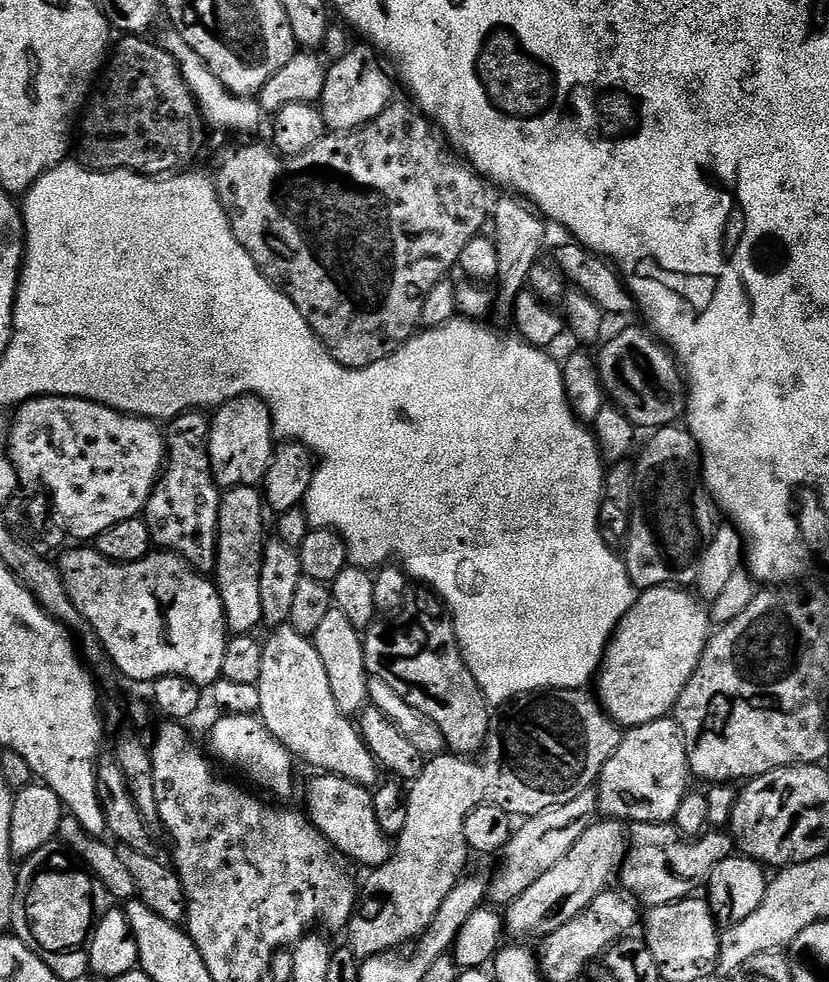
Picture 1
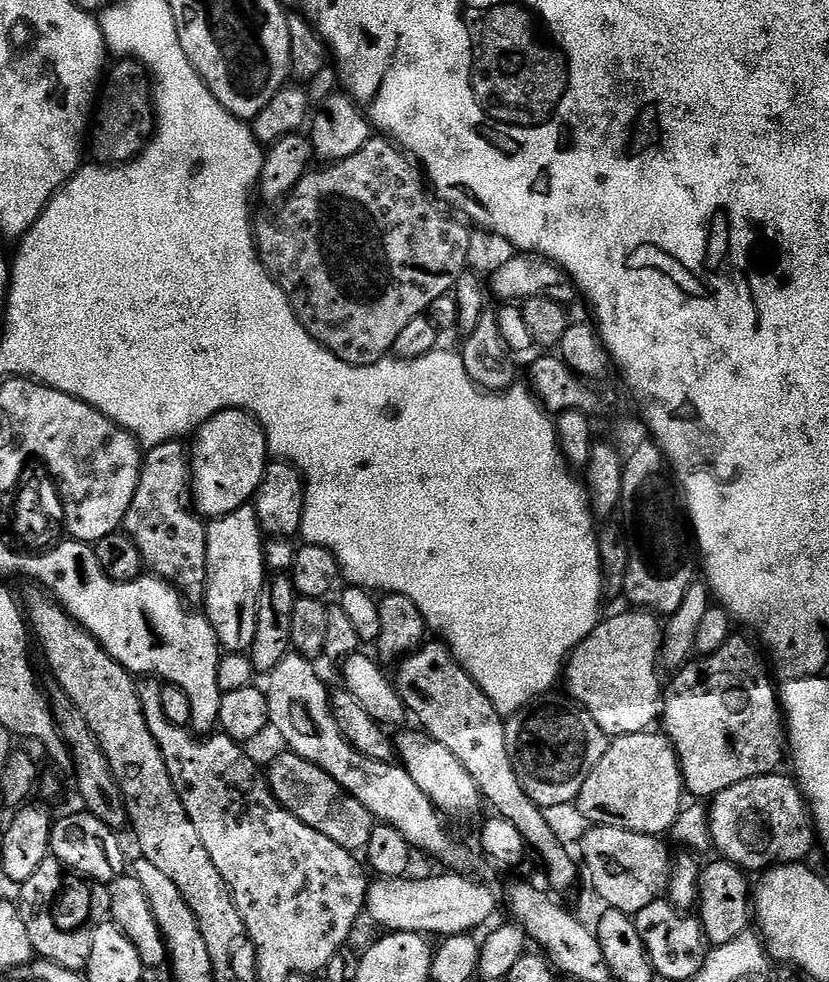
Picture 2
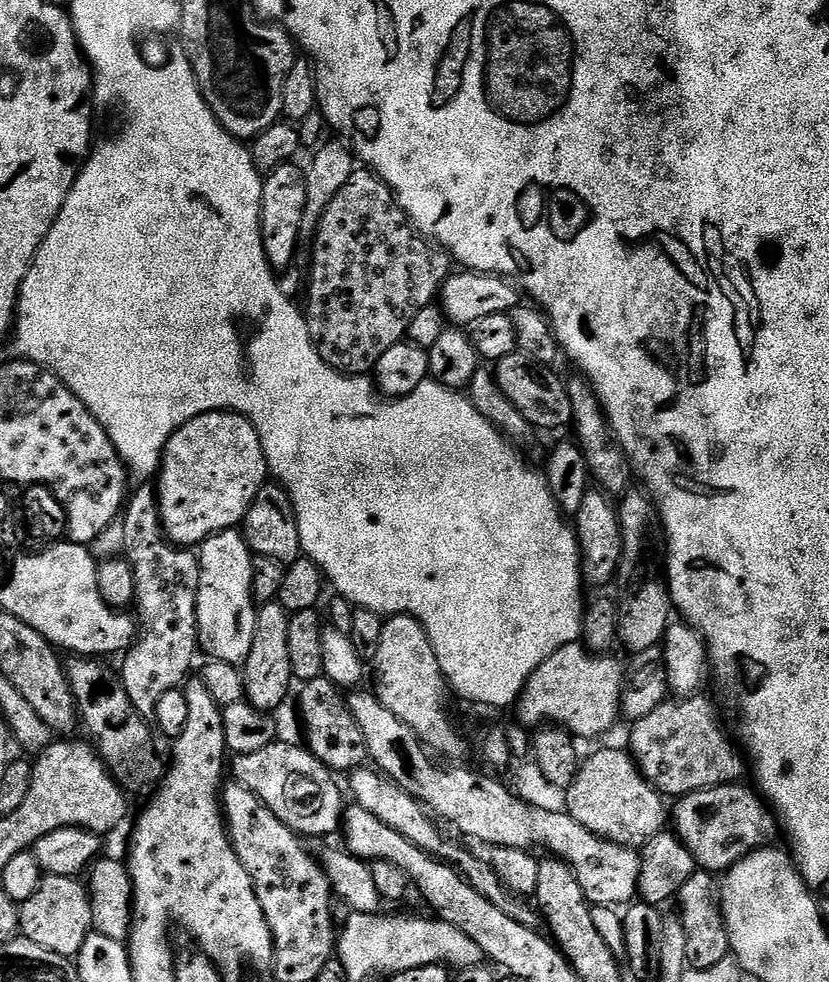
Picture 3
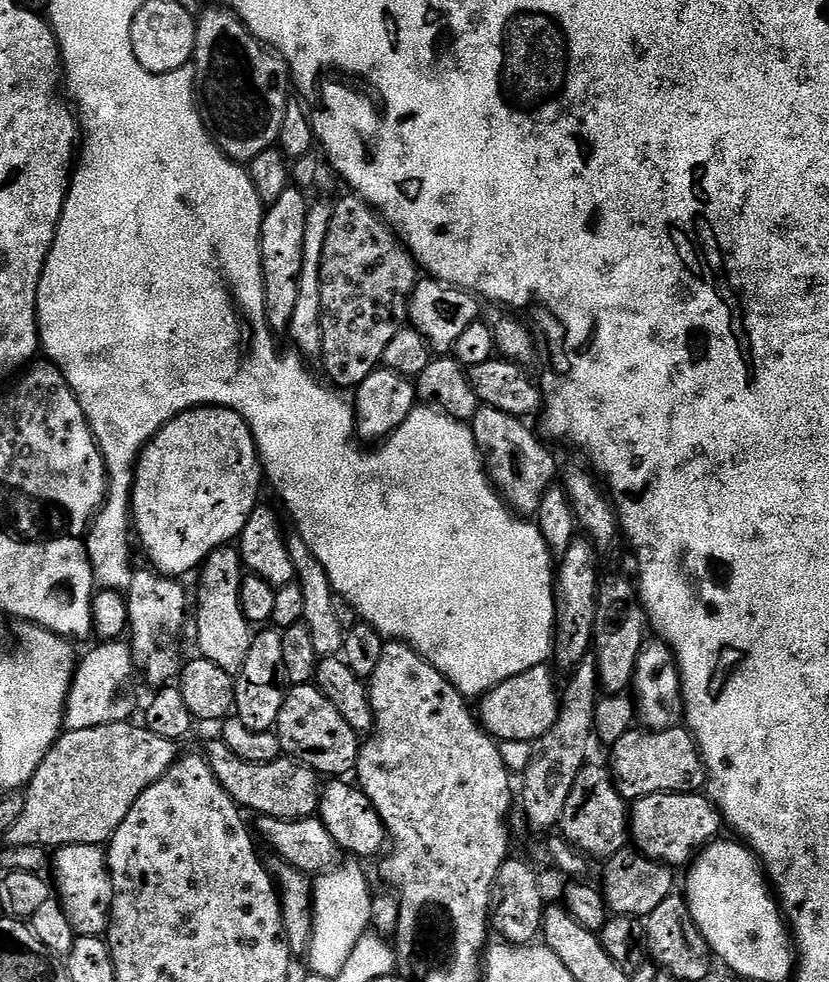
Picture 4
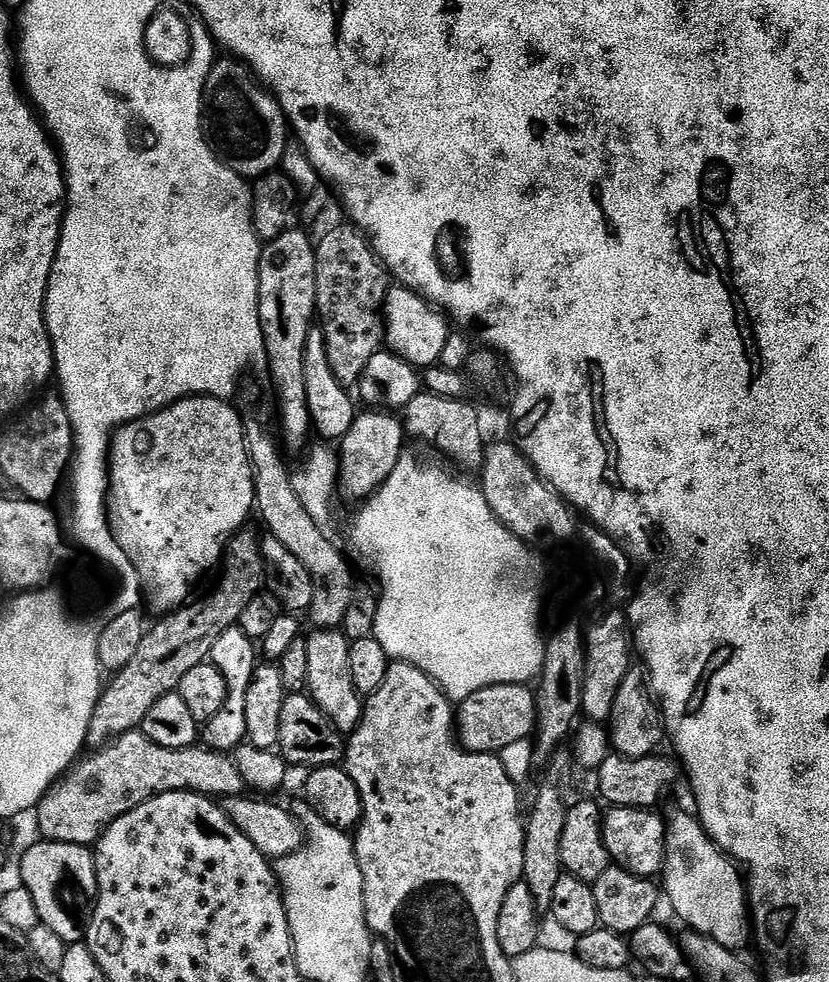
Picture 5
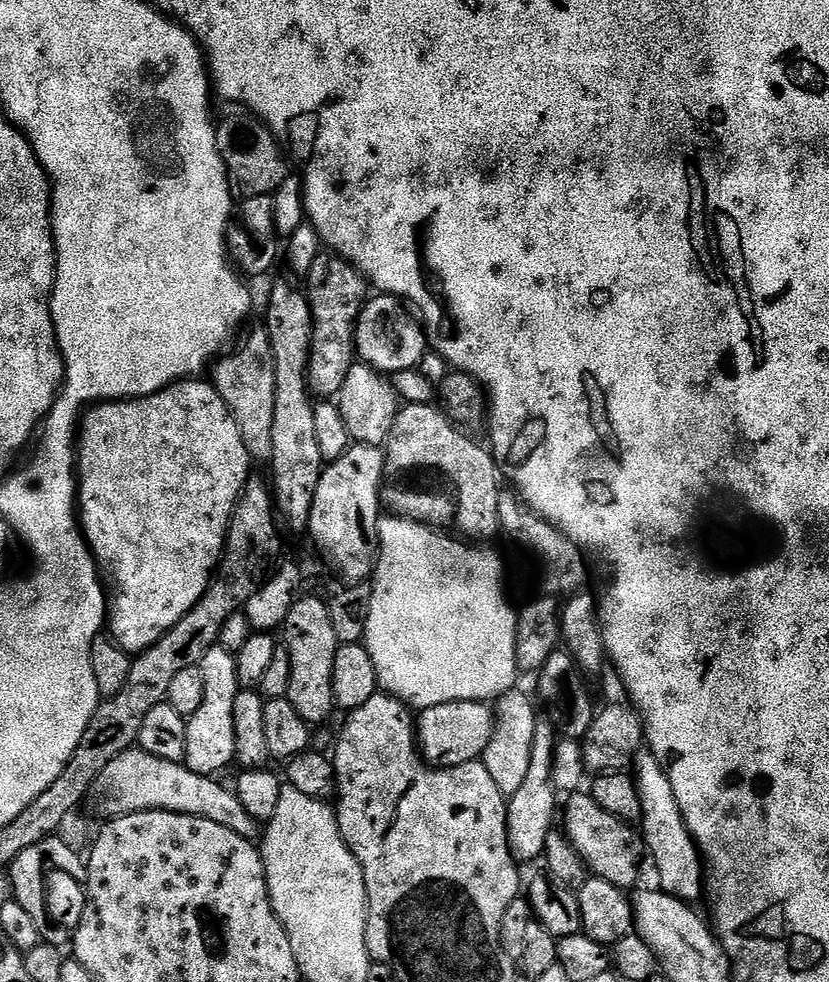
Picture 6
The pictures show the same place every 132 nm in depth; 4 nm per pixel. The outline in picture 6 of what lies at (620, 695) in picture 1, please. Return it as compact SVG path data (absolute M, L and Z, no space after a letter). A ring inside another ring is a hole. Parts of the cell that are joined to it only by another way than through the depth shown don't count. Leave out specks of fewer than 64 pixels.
M478 700L442 702L423 709L415 717L418 751L424 763L433 768L453 768L477 763L495 734L496 718L487 703Z

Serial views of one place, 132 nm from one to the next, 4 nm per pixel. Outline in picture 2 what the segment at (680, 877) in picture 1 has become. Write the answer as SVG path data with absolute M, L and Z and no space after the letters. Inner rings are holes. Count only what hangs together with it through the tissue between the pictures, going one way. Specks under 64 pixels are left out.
M592 826L578 844L583 883L586 882L592 887L592 892L601 900L601 905L629 914L646 910L650 902L661 899L662 893L668 886L668 875L672 872L674 856L673 853L668 853L664 842L661 837L638 834L634 830L622 830L614 826Z

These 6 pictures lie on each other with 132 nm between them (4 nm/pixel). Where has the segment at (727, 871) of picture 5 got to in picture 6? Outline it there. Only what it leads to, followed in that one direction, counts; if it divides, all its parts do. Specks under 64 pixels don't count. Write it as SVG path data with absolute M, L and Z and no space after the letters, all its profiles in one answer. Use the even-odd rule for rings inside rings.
M647 746L641 747L630 765L636 781L638 802L642 802L642 818L638 825L650 864L656 867L660 879L659 891L685 902L696 902L706 888L706 869L694 838L682 818L678 798L674 798L674 786L670 786L668 770Z

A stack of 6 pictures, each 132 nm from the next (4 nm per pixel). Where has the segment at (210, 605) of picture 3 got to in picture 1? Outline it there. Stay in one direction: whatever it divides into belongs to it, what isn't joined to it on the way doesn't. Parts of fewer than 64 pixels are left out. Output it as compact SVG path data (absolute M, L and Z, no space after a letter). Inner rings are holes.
M255 487L230 488L223 493L214 583L220 591L228 631L232 634L252 634L257 631L255 628L261 627L262 624L262 593L258 590L258 582L262 574L266 539L264 512L266 513L266 501Z

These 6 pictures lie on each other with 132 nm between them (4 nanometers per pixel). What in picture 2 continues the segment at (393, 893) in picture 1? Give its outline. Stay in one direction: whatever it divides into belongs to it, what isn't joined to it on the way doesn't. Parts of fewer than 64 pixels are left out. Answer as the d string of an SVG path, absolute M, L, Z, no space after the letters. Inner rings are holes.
M540 698L513 712L504 722L506 750L514 766L514 774L537 806L543 809L559 803L573 803L582 790L582 782L590 778L590 770L598 766L606 754L610 738L590 718L584 707L571 698Z

